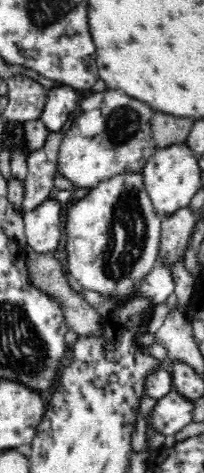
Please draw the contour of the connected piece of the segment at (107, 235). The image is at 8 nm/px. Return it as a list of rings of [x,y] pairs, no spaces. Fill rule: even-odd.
[[[121,172],[117,176],[111,176],[107,180],[101,180],[99,184],[93,186],[89,189],[87,194],[77,201],[70,202],[65,209],[63,223],[66,223],[66,251],[67,251],[67,274],[71,274],[79,284],[87,292],[99,292],[99,294],[105,294],[111,298],[119,298],[119,302],[127,302],[133,297],[133,292],[135,286],[141,282],[141,280],[146,276],[146,274],[153,268],[155,262],[158,260],[158,255],[160,252],[159,238],[161,236],[161,223],[162,220],[159,215],[153,211],[153,203],[147,194],[144,178],[141,172]]]

